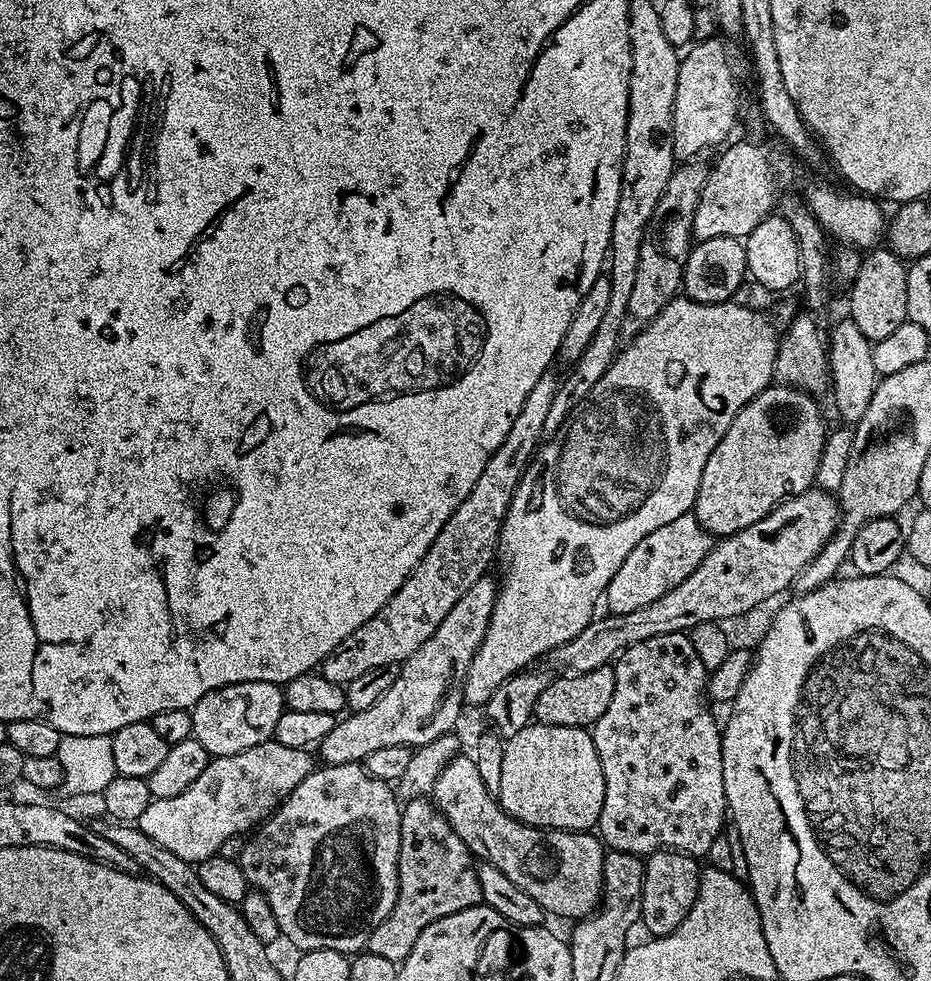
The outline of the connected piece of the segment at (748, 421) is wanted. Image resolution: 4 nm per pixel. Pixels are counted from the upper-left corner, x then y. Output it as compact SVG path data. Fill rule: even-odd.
M777 383L762 389L753 400L746 402L742 410L730 422L730 430L722 434L722 442L714 446L714 454L706 458L706 470L702 470L702 482L694 505L694 515L700 525L713 537L732 536L746 526L754 526L758 518L766 518L787 496L797 496L813 487L818 462L824 449L824 412L817 397L803 388L790 388Z

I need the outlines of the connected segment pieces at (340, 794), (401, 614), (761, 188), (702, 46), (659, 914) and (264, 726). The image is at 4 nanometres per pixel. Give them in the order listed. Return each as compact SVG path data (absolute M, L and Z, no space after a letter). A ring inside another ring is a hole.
M363 763L355 764L330 764L317 767L294 790L287 796L280 807L267 817L251 833L250 839L245 843L240 855L240 869L242 874L246 874L249 885L256 889L266 898L270 904L270 909L274 912L274 918L280 927L283 939L288 939L294 947L300 948L304 952L314 950L338 950L345 954L356 954L367 945L370 934L390 914L394 902L398 898L398 850L400 849L400 809L401 801L398 799L393 785L386 780L379 780L365 770Z
M552 370L544 372L542 378L534 382L534 390L526 394L526 402L522 402L522 410L518 410L518 418L514 418L510 434L506 434L502 446L498 446L490 462L486 462L486 470L482 470L478 482L474 482L474 490L466 494L466 502L462 502L462 506L458 506L458 510L450 514L446 526L438 530L438 538L430 542L430 550L426 550L422 562L414 566L414 570L408 575L406 582L402 582L394 598L390 598L390 602L386 602L386 606L382 606L382 610L378 610L378 614L374 614L370 622L362 622L362 626L358 626L354 634L342 638L342 642L338 642L338 646L334 646L334 650L324 659L322 674L330 682L346 686L354 682L354 678L366 674L366 670L403 664L406 658L410 658L410 654L414 654L414 650L418 650L418 646L422 646L422 642L426 642L426 638L430 638L430 634L434 634L434 630L438 630L438 625L442 623L442 618L446 618L446 614L450 614L454 602L458 602L458 598L462 598L462 594L466 594L466 590L470 590L470 586L474 586L474 582L478 582L478 578L485 575L492 559L497 559L500 527L504 524L504 515L510 506L514 490L524 477L524 471L542 444L545 417L549 413L550 402L554 399L558 385L558 376L554 373Z
M740 140L737 144L729 143L720 154L716 165L711 165L698 210L694 210L692 235L697 241L723 236L746 238L754 226L758 226L758 222L773 215L781 195L780 188L788 184L779 162L772 157L772 148L768 144Z
M720 38L702 40L693 43L693 48L680 58L678 70L678 91L674 94L674 130L673 154L680 162L692 162L699 152L707 148L719 149L729 143L732 131L736 128L736 119L740 116L740 84L736 81L736 72L732 69L732 52L720 41Z
M671 850L654 852L644 860L640 919L649 937L669 936L680 925L682 918L690 914L690 906L694 906L700 889L702 868L696 864L699 864L697 857Z
M238 682L230 686L216 688L206 694L191 708L192 736L208 751L209 757L229 756L250 746L273 739L274 726L286 711L284 690L279 684L270 682Z

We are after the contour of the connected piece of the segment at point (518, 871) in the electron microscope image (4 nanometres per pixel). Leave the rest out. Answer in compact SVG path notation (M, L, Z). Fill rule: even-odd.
M456 756L434 782L430 799L446 822L466 842L473 857L498 866L514 886L519 886L544 908L545 913L575 922L591 916L600 907L604 891L602 862L605 845L591 831L567 832L561 828L535 828L508 815L499 799L482 782L473 757Z

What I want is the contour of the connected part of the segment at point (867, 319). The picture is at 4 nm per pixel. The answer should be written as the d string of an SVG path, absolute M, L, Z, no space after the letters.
M877 246L863 253L858 274L850 281L852 293L848 296L850 318L873 342L887 338L897 326L908 319L906 310L906 282L908 268L905 261L895 256L888 246Z

